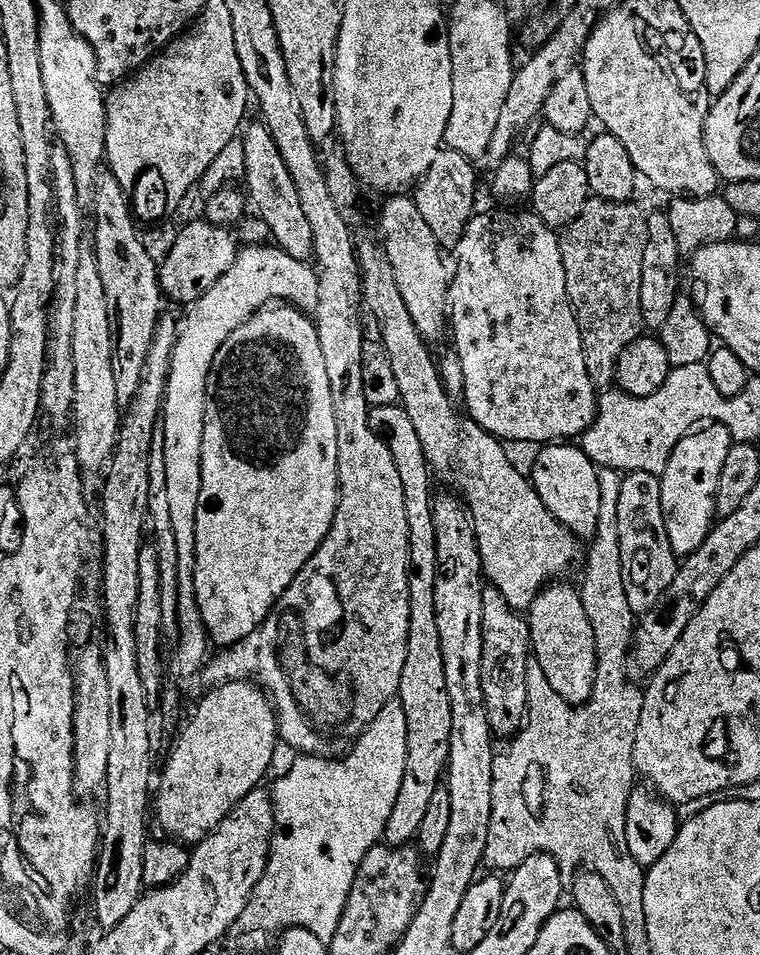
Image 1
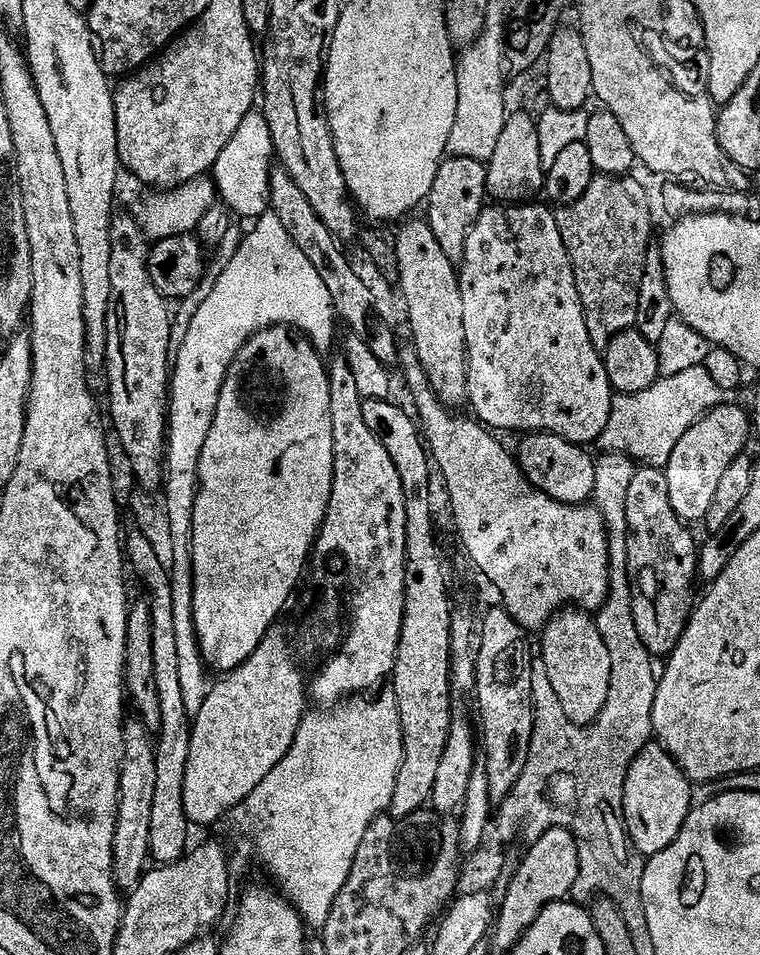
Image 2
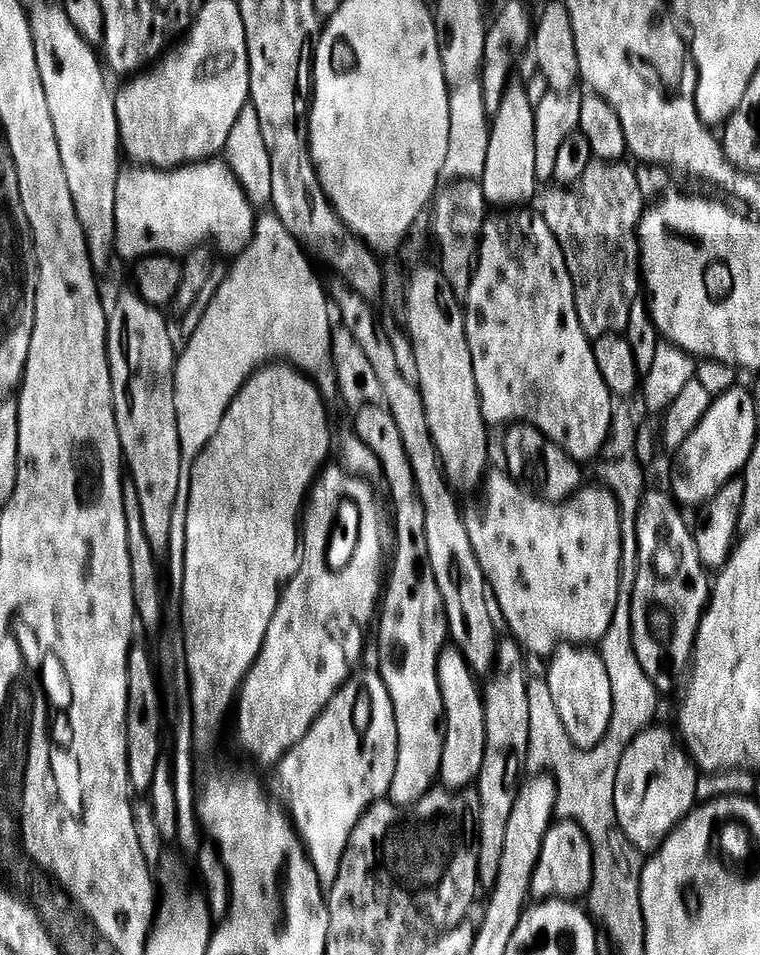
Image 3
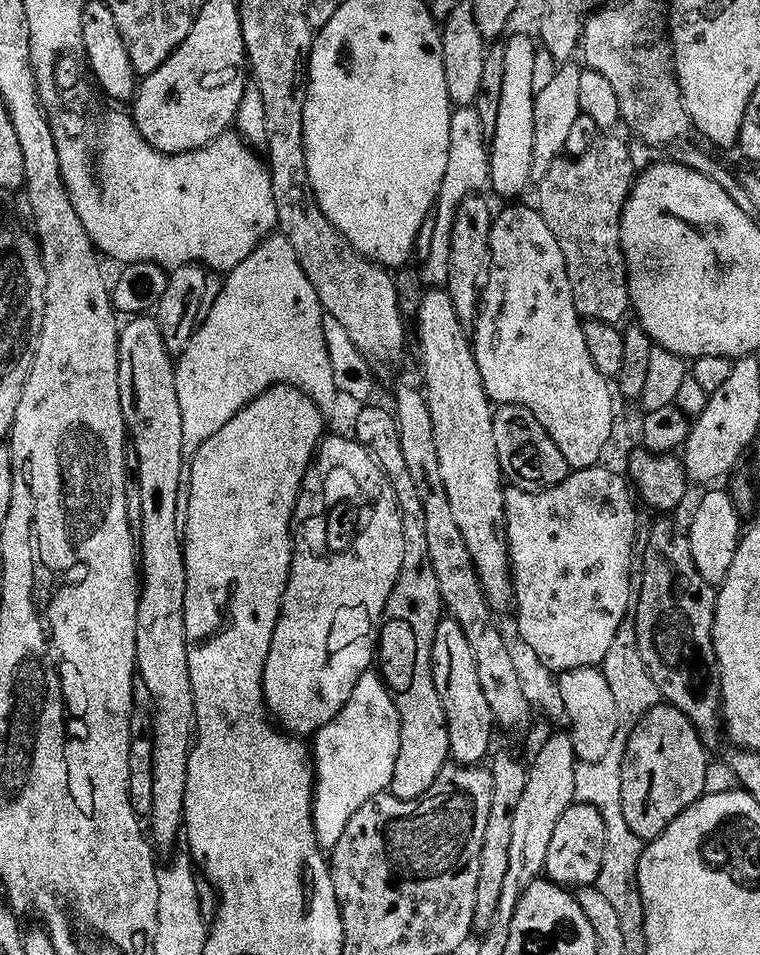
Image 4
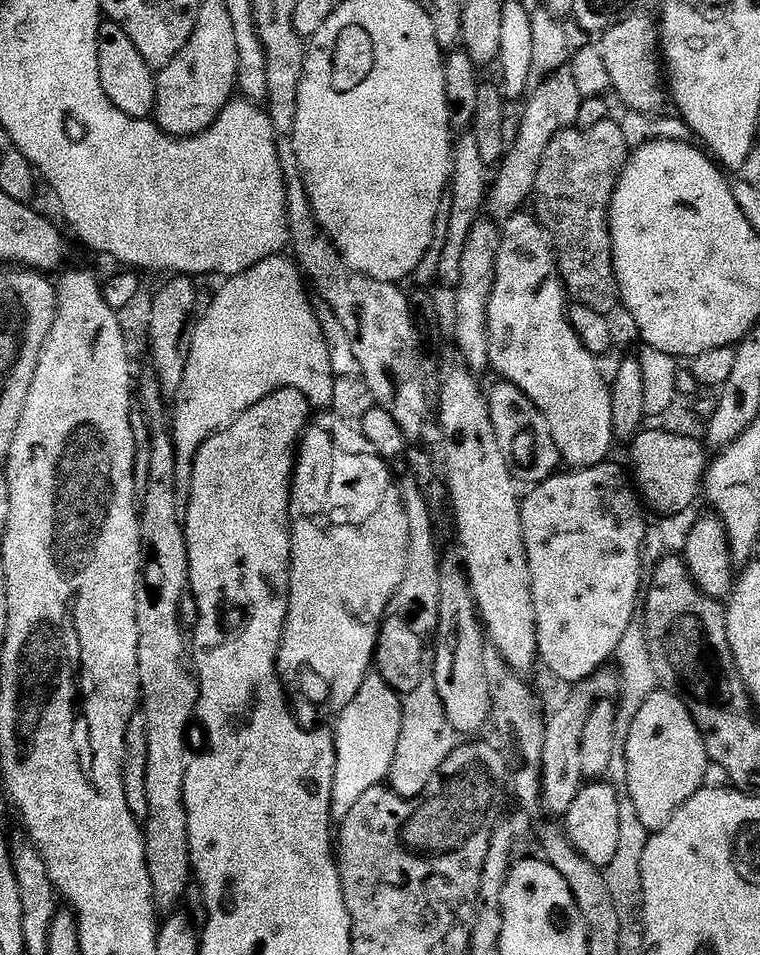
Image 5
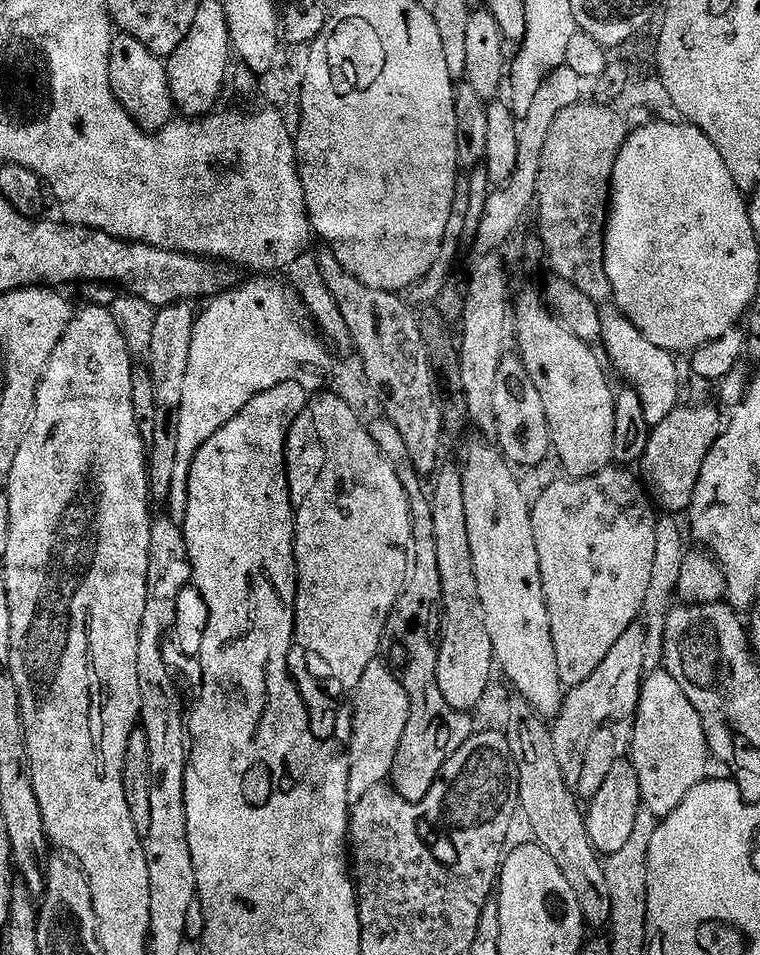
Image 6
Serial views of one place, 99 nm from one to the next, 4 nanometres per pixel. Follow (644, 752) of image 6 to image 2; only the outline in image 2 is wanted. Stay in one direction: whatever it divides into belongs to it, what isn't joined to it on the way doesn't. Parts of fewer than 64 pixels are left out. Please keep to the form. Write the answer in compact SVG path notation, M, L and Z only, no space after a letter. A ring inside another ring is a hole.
M634 763L626 774L624 786L624 803L622 811L622 824L626 829L627 839L631 847L636 848L644 858L657 856L666 846L678 838L682 826L686 822L689 812L693 809L691 791L680 785L681 777L664 776L660 768L648 768L640 773L640 764Z

